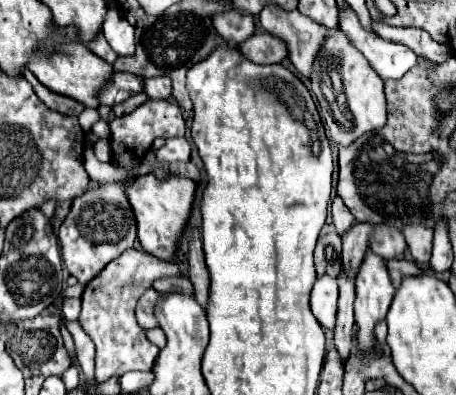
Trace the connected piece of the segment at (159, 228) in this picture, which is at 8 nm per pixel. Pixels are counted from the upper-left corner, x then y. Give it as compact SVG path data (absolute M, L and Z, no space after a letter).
M153 173L137 177L135 183L127 189L127 199L135 211L135 217L137 217L139 243L147 253L155 255L157 259L177 263L179 239L183 235L183 229L189 223L189 217L191 217L195 189L197 189L197 183L191 179L183 179L183 177L177 179L171 175L167 179L167 183L161 183Z

